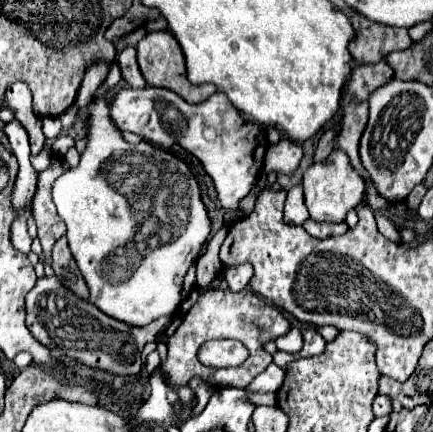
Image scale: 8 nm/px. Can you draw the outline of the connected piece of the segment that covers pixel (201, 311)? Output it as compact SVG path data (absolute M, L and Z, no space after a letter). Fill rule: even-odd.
M216 278L206 288L194 288L190 296L178 306L178 310L172 316L172 324L166 328L164 340L158 342L158 352L162 366L160 370L172 380L174 386L186 386L192 376L200 376L208 380L210 384L218 386L236 386L246 388L260 372L264 372L270 364L270 354L264 352L264 344L270 340L276 340L278 336L286 334L290 330L290 322L282 316L280 310L274 310L270 306L260 306L260 298L250 292L248 288L240 292L230 292L226 282L222 278ZM262 320L268 320L266 326L260 326ZM212 338L238 338L250 352L244 364L238 368L208 368L198 360L198 350L204 340Z

